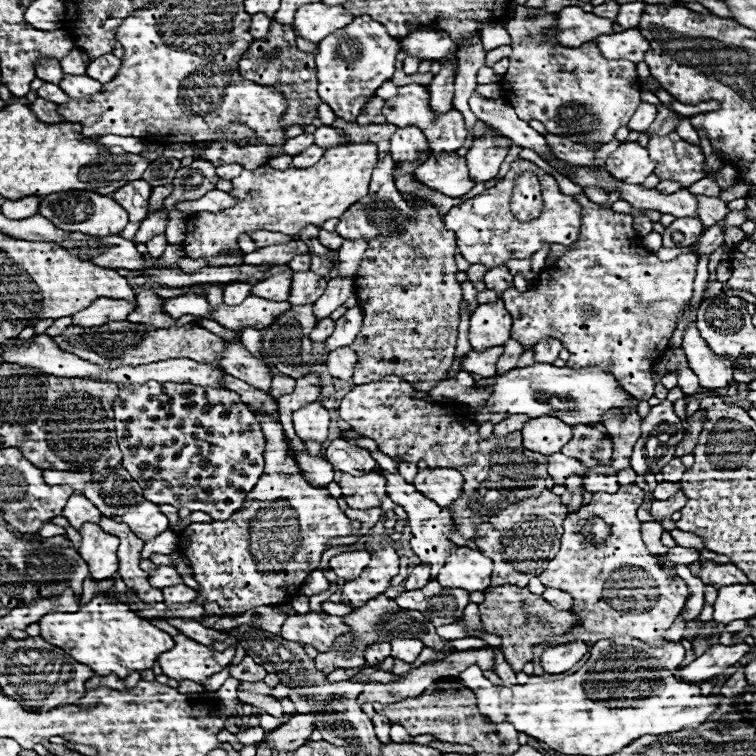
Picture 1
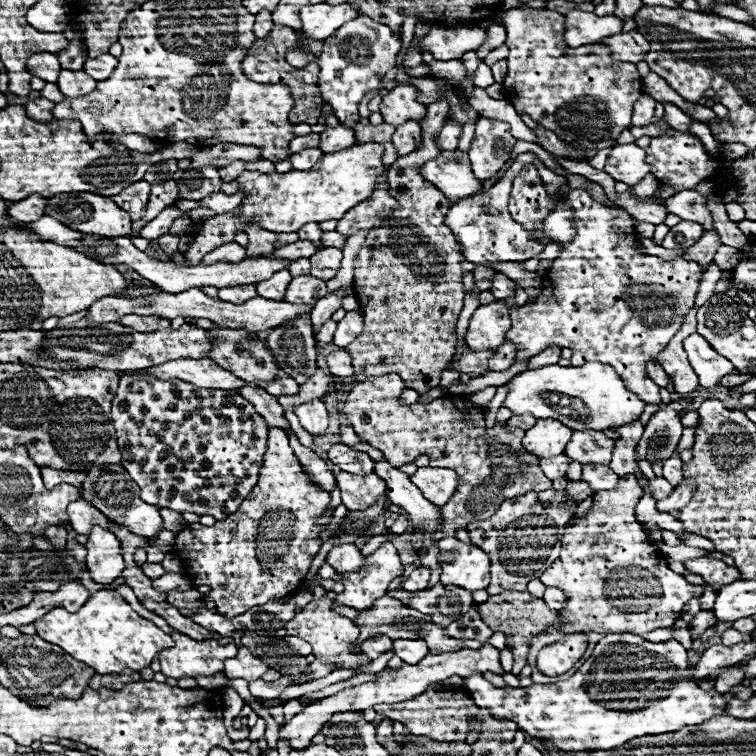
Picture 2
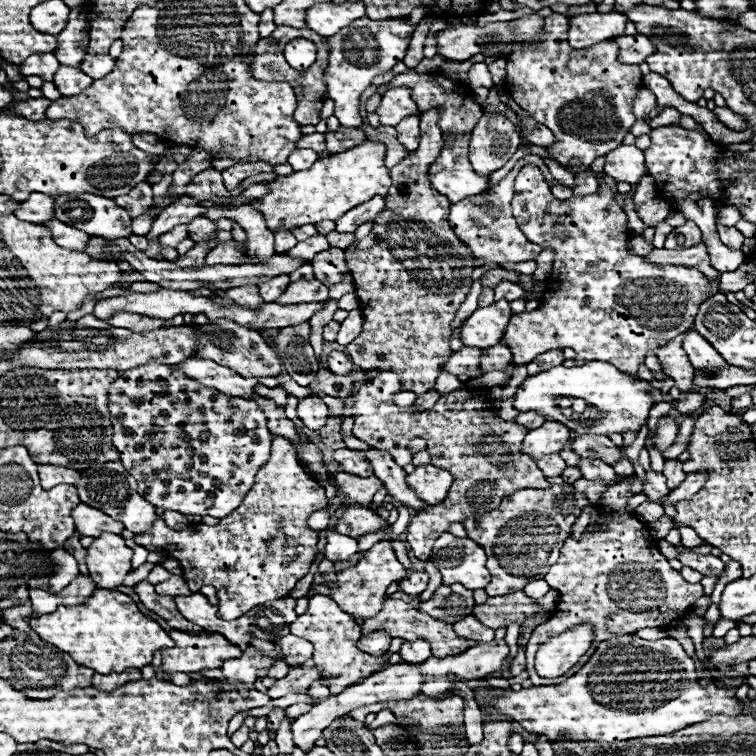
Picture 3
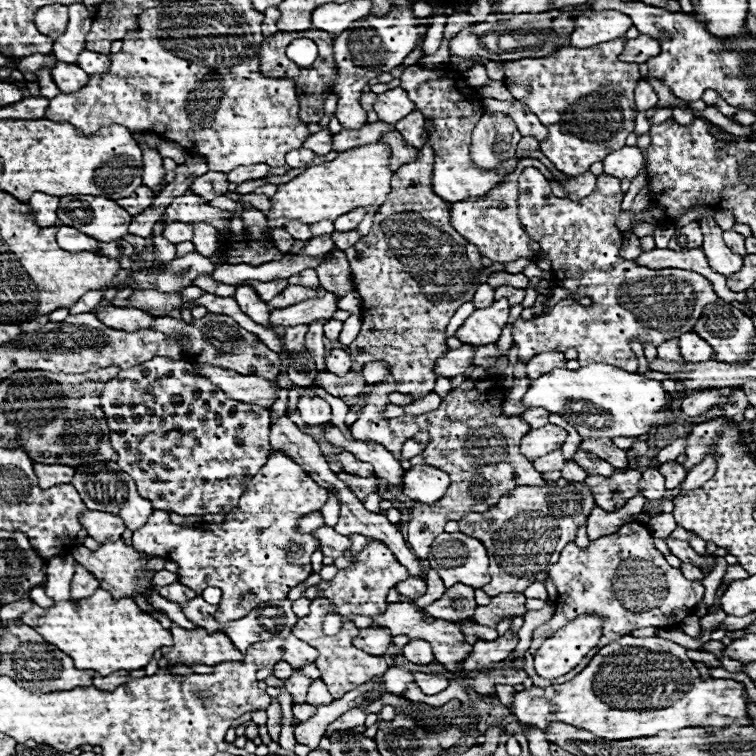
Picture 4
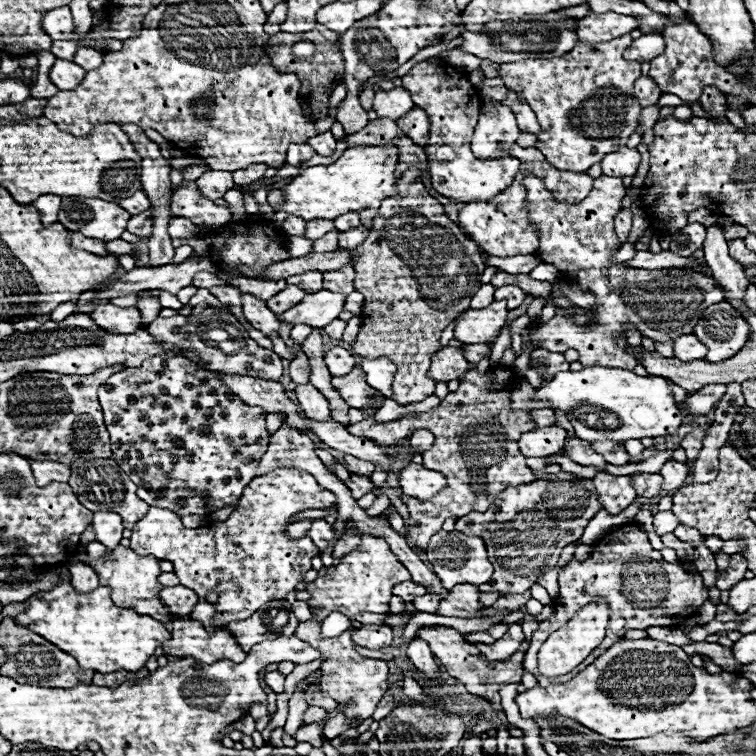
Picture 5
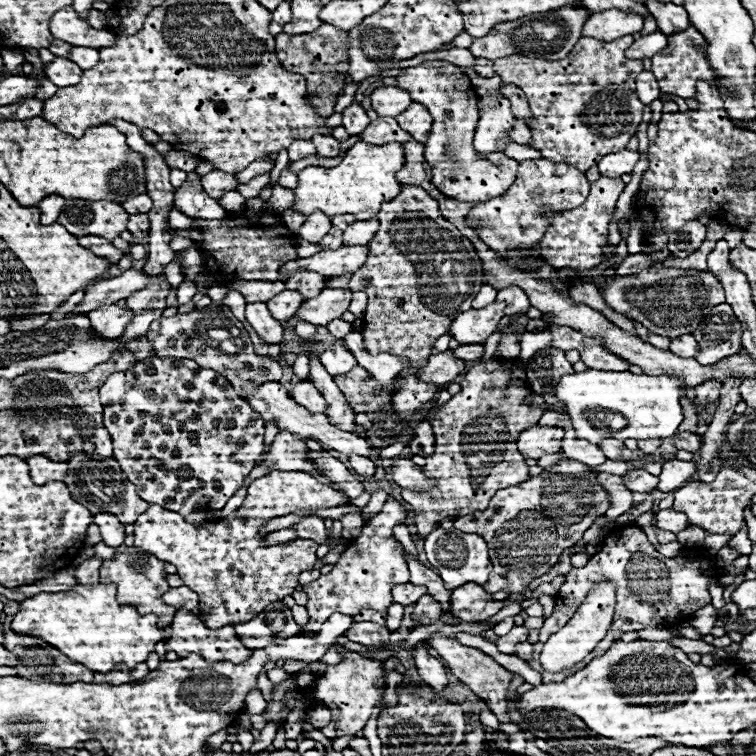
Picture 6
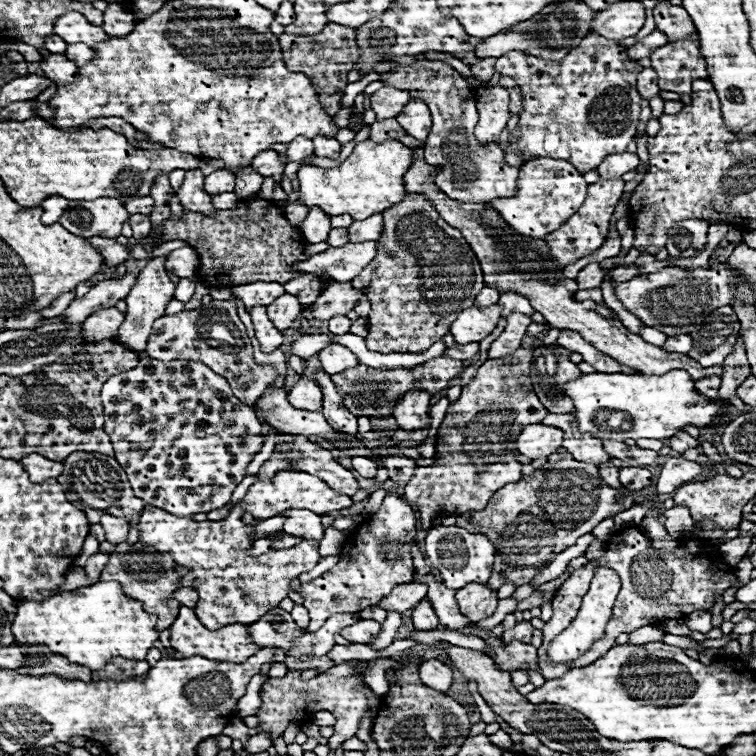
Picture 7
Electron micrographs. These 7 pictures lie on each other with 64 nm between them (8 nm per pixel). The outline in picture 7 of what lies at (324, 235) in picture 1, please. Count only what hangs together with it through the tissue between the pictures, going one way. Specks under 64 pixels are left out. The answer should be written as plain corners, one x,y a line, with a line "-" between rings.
374,214
372,218
360,220
360,222
352,222
352,226
348,228
348,238
350,242
366,242
366,240
376,240
380,234
380,214

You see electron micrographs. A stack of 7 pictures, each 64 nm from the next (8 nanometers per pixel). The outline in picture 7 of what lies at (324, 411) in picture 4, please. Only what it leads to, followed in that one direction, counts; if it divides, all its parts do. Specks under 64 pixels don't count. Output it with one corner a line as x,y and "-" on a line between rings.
302,376
288,394
288,400
292,402
292,406
300,408
300,410
322,410
322,392
316,386
314,380
310,380
308,376

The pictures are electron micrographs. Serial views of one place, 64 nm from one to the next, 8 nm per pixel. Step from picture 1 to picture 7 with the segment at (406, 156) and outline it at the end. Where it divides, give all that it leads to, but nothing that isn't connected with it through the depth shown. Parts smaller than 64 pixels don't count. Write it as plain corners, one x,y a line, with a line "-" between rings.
412,98
412,102
408,102
408,106
404,106
404,110
396,116
396,120
410,136
414,136
420,142
424,142
428,138
430,128
432,128
432,118
430,118
428,106
424,106
424,102
420,102
416,98

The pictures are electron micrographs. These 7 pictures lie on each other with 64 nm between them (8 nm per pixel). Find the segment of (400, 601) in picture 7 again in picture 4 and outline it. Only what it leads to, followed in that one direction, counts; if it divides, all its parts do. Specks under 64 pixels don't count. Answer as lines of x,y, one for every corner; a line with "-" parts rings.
410,576
410,578
406,578
404,582
398,582
398,584
396,584
396,590
398,590
402,596
414,600
414,598
418,598
418,596
422,596
422,594
426,592
426,582
424,582
424,578

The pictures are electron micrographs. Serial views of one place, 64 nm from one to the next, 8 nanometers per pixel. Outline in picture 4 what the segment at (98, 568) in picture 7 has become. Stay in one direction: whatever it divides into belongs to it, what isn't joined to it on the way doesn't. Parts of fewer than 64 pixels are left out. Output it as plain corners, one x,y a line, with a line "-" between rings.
76,564
76,574
72,578
72,586
70,586
70,596
72,600
80,600
80,598
88,598
96,592
98,588
98,580
80,564

